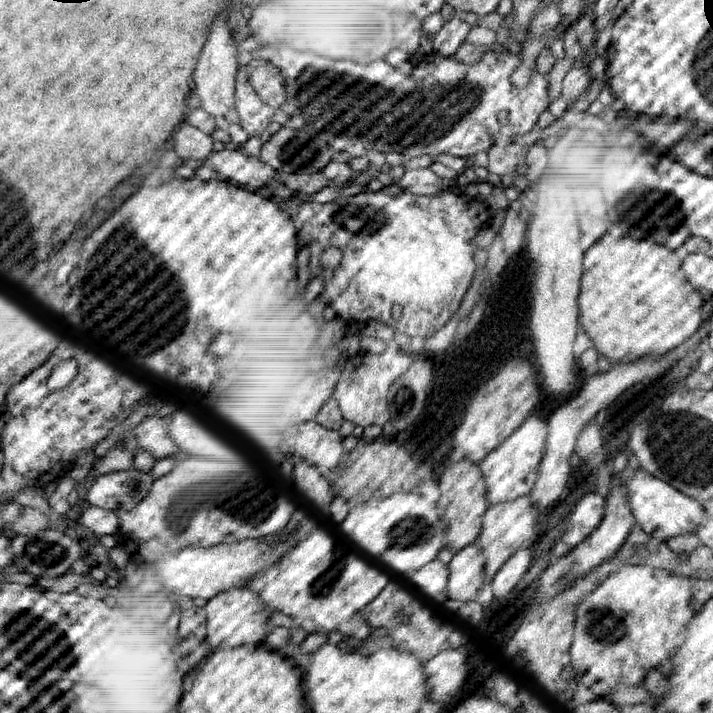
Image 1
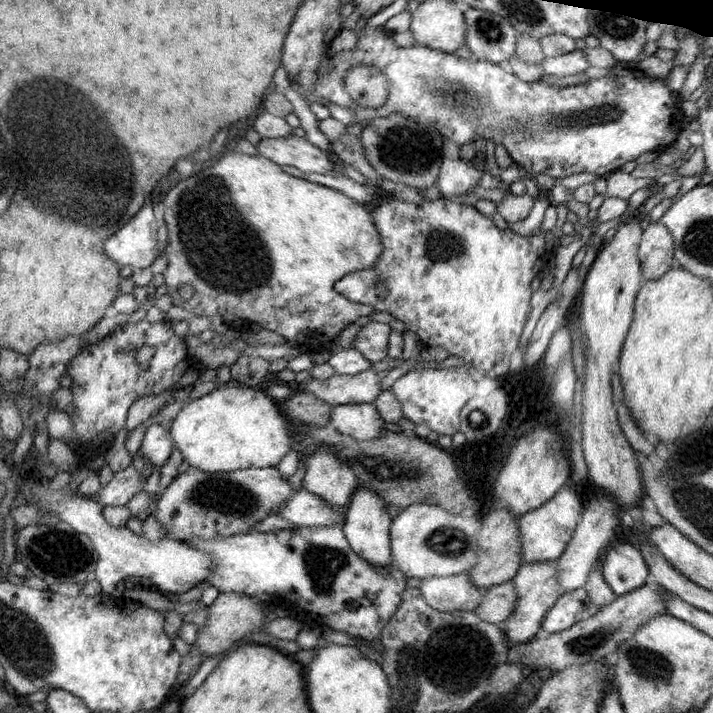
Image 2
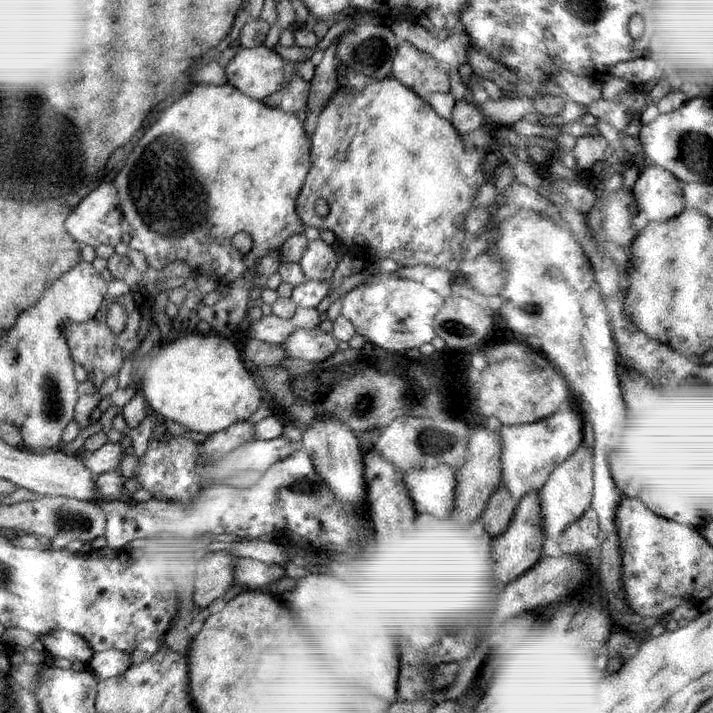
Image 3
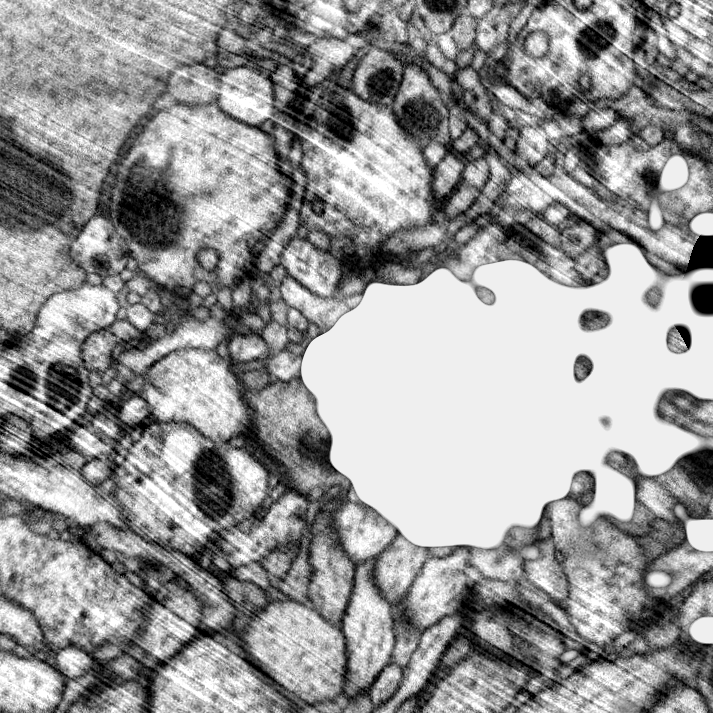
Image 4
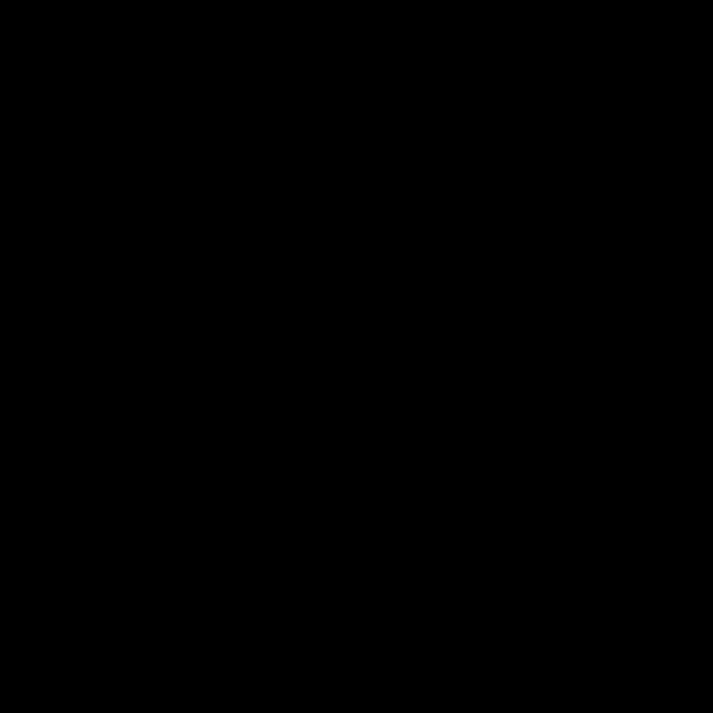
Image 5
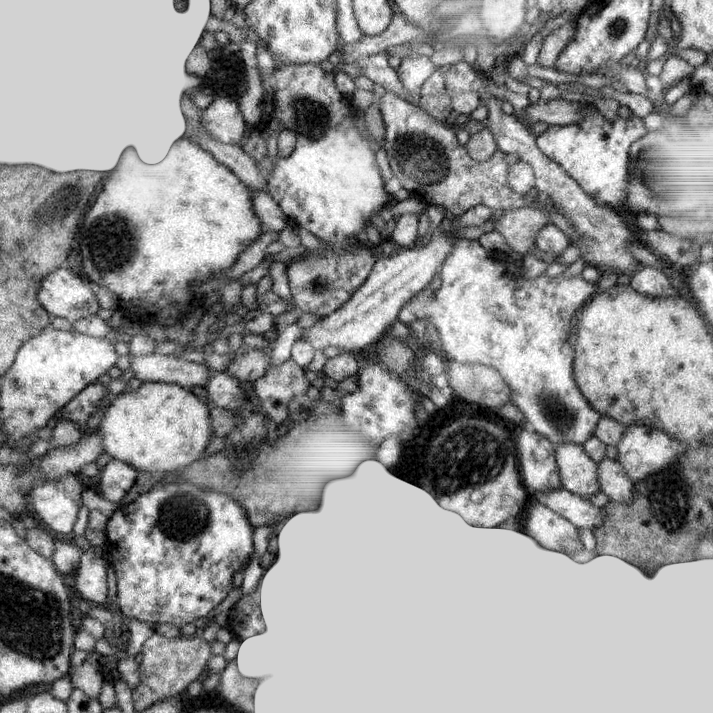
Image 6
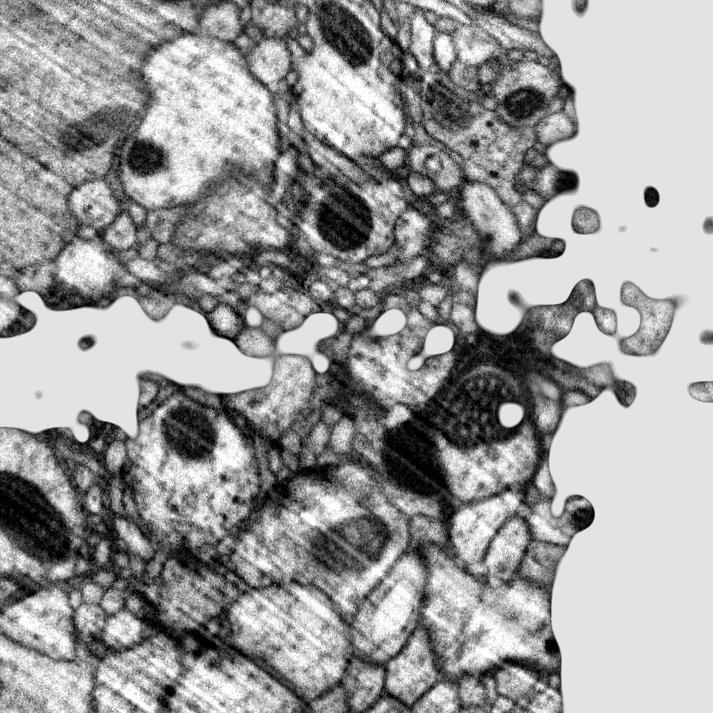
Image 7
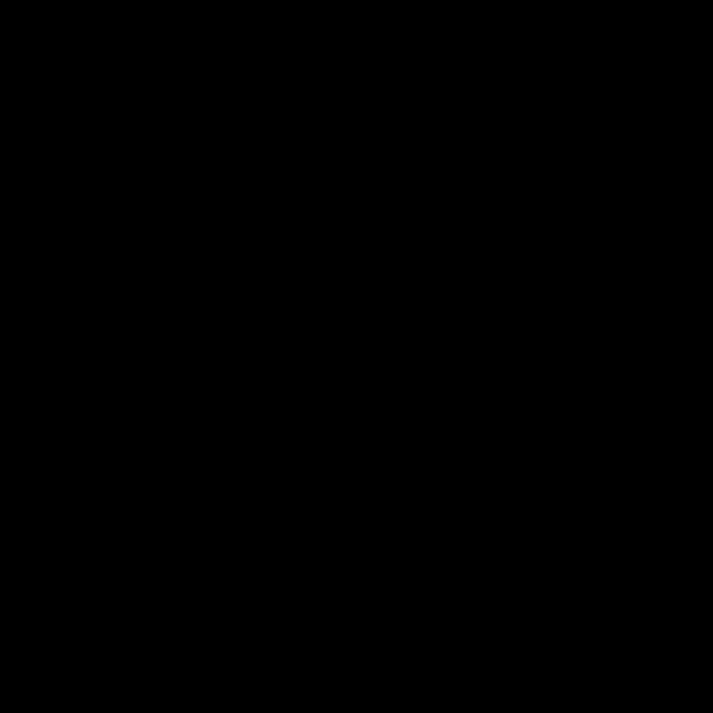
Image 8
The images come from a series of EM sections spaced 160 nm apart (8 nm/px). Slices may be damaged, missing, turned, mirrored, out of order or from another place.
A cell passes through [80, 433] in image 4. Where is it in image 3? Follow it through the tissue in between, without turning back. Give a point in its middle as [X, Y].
[107, 460]

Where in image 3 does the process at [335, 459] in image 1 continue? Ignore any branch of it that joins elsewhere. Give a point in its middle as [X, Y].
[314, 345]

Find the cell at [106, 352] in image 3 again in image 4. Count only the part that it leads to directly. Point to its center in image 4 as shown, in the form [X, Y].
[100, 350]

